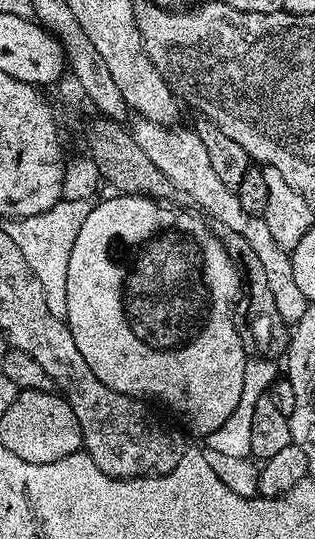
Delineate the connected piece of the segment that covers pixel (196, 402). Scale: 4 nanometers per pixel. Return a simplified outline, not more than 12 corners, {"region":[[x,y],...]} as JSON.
{"region":[[97,201],[66,321],[106,388],[222,428],[248,358],[207,221]]}

